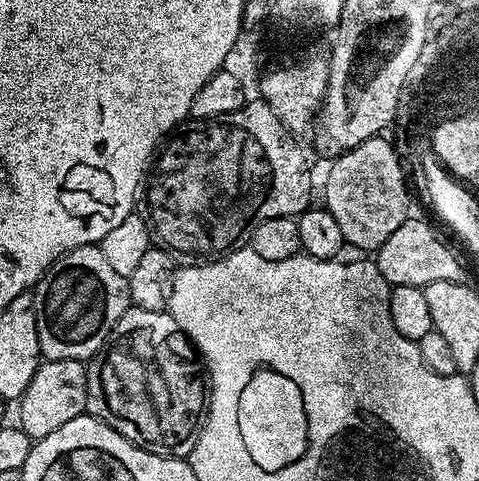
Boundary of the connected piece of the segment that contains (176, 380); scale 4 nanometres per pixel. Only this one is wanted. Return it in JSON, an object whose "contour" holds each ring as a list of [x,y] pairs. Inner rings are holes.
{"contour":[[[132,306],[127,312],[122,314],[122,318],[116,324],[116,332],[109,339],[108,343],[92,357],[87,365],[88,369],[88,406],[87,415],[96,417],[97,420],[104,421],[109,424],[115,432],[122,434],[131,444],[137,444],[139,448],[145,448],[147,452],[153,452],[159,456],[167,456],[175,453],[175,448],[180,448],[184,443],[187,445],[189,441],[197,435],[198,425],[201,423],[202,417],[206,412],[206,368],[202,363],[201,357],[192,346],[192,341],[178,326],[176,319],[172,317],[171,311],[155,312],[154,310],[142,310],[141,308]]]}

